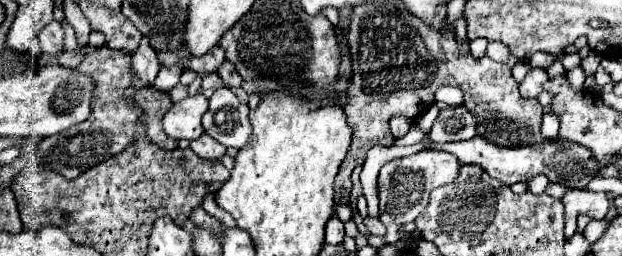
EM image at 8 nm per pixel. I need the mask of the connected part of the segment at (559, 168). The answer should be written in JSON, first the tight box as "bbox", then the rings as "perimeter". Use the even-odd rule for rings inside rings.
{"bbox":[426,137,600,189],"perimeter":[[[474,137],[470,141],[454,141],[454,143],[434,143],[428,141],[426,149],[436,151],[448,151],[458,157],[460,163],[472,163],[480,165],[484,171],[488,171],[494,179],[506,185],[514,185],[518,181],[528,181],[536,175],[546,175],[552,183],[560,183],[570,189],[584,189],[588,181],[598,171],[600,163],[594,159],[594,155],[576,143],[560,141],[560,143],[538,143],[538,145],[524,145],[524,147],[494,147],[494,143],[486,143],[482,137]]]}

